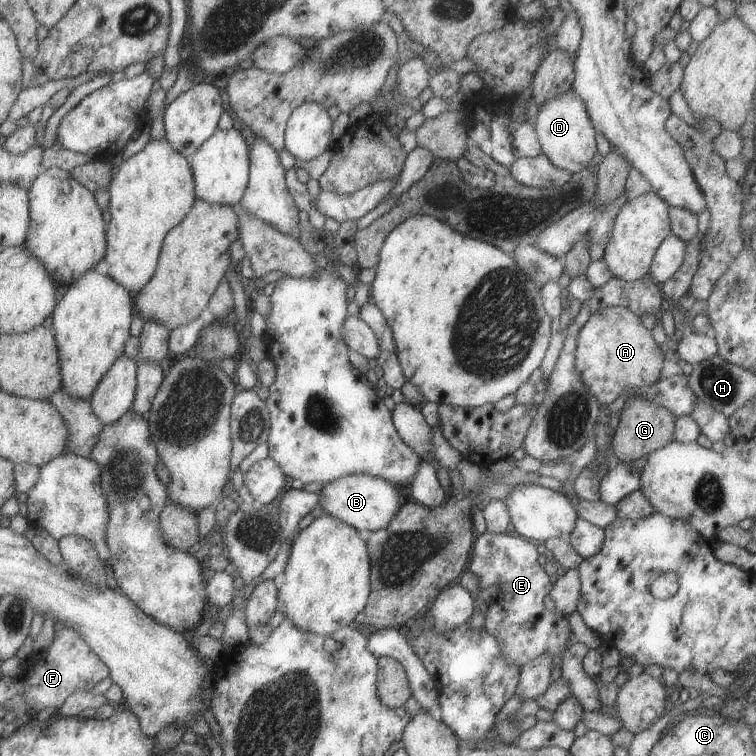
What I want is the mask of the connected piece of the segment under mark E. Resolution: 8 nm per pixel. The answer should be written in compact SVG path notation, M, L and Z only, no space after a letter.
M485 531L483 534L475 535L473 554L468 568L478 581L478 594L473 597L473 600L474 608L485 617L484 630L498 640L506 661L514 663L519 668L542 653L548 653L552 658L559 656L569 633L572 632L565 616L558 611L547 611L544 608L543 598L550 592L553 578L547 576L544 568L537 564L537 556L536 544L520 535L509 536L505 533L494 534Z

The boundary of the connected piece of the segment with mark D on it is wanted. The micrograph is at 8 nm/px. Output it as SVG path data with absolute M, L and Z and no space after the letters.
M573 90L545 100L535 116L534 132L539 142L542 154L559 169L573 174L586 168L593 154L596 153L594 140L596 131L585 111L583 102L574 94Z

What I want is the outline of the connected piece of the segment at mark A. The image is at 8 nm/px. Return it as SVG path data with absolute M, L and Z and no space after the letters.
M611 307L594 313L579 330L575 350L575 373L583 385L593 394L596 402L602 408L607 408L626 390L650 386L659 380L662 363L666 354L662 354L649 330L646 330L640 318L624 307Z

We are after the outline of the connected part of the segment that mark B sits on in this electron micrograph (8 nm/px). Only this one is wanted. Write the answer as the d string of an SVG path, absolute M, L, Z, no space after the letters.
M360 473L329 482L323 486L319 494L318 504L321 505L322 513L345 522L363 535L387 527L402 504L400 490L397 486L380 477Z

